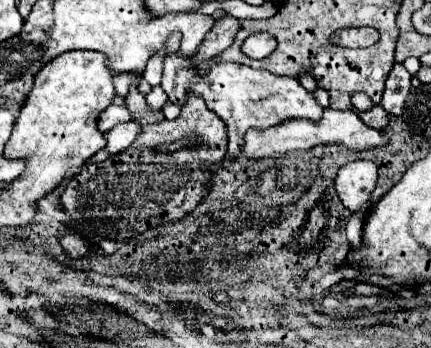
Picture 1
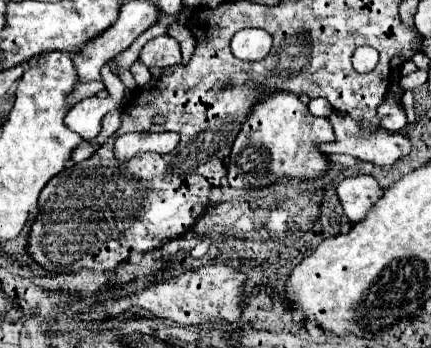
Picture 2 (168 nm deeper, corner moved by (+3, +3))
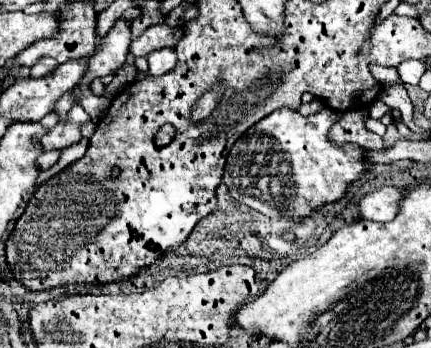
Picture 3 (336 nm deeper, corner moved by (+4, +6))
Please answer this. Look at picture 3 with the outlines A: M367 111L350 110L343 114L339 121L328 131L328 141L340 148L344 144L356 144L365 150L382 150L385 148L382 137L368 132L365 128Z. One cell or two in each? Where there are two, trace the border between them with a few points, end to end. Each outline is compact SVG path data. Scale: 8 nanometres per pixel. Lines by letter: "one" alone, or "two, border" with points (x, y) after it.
A: one

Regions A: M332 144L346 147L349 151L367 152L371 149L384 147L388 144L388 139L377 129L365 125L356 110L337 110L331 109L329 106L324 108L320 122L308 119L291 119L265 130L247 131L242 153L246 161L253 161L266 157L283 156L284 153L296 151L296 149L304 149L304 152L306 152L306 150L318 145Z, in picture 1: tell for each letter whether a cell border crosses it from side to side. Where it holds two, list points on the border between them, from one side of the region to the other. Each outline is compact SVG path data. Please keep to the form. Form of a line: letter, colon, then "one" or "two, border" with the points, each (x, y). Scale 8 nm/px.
A: one

